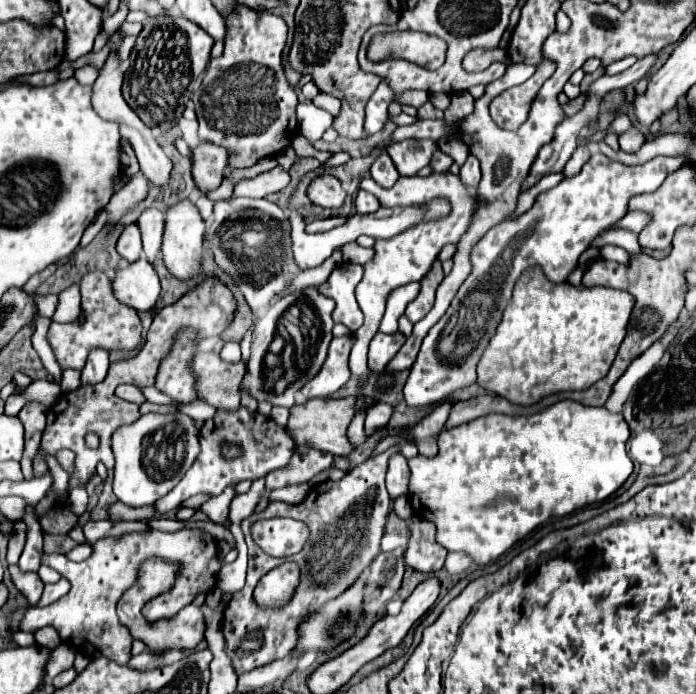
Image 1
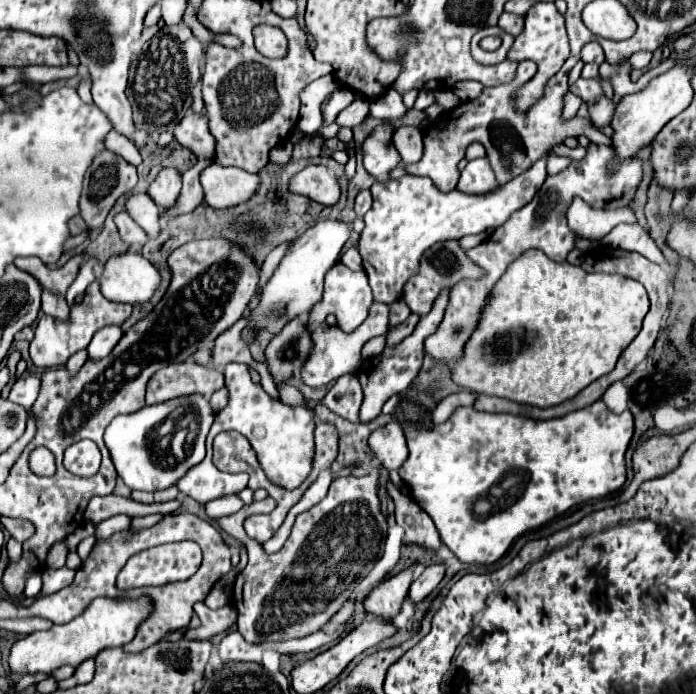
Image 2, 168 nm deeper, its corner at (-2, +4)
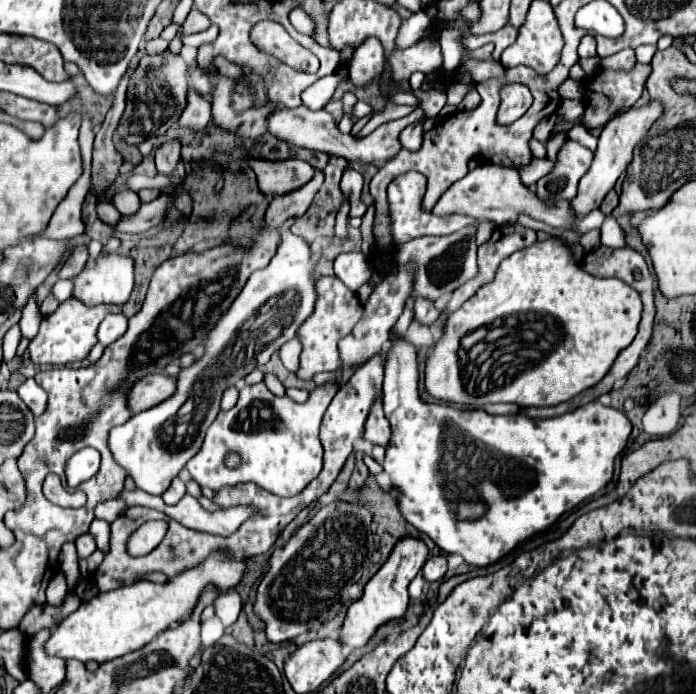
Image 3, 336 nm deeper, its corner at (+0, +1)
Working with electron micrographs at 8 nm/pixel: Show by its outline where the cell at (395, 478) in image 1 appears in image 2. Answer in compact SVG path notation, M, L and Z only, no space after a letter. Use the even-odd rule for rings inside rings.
M390 422L370 434L368 440L376 460L382 464L382 468L390 470L400 470L402 464L408 460L408 446L406 446L406 436L404 430Z

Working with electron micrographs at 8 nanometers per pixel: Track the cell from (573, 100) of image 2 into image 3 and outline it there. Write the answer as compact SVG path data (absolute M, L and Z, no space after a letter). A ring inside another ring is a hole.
M558 133L556 137L552 137L552 139L546 143L546 159L550 159L550 161L556 159L556 155L558 155L556 151L562 147L564 141L566 141L566 135L564 135L564 133Z

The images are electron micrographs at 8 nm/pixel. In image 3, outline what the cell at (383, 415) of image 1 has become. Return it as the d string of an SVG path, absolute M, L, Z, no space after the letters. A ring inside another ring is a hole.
M392 337L390 347L384 351L384 413L386 419L390 421L390 429L392 429L392 437L390 437L390 445L386 447L386 459L384 459L384 471L390 477L392 487L396 487L400 491L398 495L398 509L402 513L402 517L414 525L418 531L426 533L442 551L446 553L458 553L464 557L466 563L474 565L474 567L486 567L496 563L500 557L504 557L508 551L512 551L518 543L522 543L524 539L532 537L534 533L540 533L544 529L548 529L562 513L570 511L572 507L576 507L578 503L586 501L588 497L594 497L598 491L602 491L606 487L606 483L612 479L614 475L614 459L616 455L626 447L628 435L632 431L630 421L626 419L626 415L618 409L606 407L600 401L590 401L570 413L564 413L560 417L552 417L552 419L532 419L526 415L488 415L482 409L458 409L456 405L446 405L446 403L438 403L438 405L428 405L422 403L418 397L418 363L416 363L416 347L412 343L406 343L402 337ZM458 503L466 503L466 505L482 505L484 513L480 513L480 517L460 517L458 515Z

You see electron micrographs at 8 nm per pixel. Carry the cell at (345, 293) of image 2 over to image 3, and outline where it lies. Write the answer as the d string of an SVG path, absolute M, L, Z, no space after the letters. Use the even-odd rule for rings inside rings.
M292 339L292 341L288 341L288 343L282 345L282 349L280 349L280 359L282 359L282 363L284 363L284 367L286 367L288 371L296 371L296 369L298 369L300 349L302 349L302 345L298 343L298 339Z

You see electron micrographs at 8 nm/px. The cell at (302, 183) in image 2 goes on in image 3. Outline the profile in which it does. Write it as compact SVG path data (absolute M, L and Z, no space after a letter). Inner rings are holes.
M248 159L248 165L258 177L260 191L264 195L278 193L284 195L306 185L314 177L314 167L310 167L302 159L282 159L282 161L268 161L268 159Z

